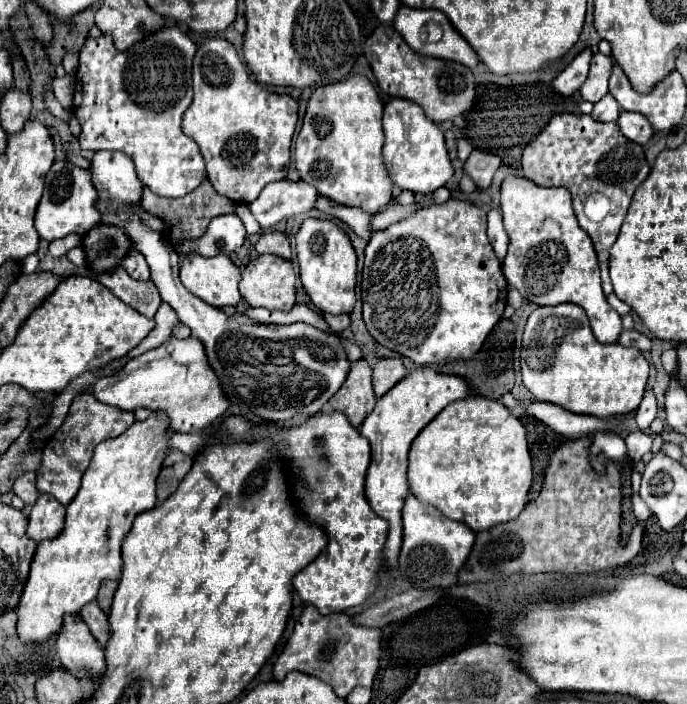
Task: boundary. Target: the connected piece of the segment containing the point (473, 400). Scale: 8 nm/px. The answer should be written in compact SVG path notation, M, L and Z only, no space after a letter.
M475 395L463 401L453 401L413 441L409 449L407 479L411 493L419 501L433 505L449 519L467 523L473 531L485 531L499 523L513 521L527 503L527 493L533 479L525 427L497 399Z

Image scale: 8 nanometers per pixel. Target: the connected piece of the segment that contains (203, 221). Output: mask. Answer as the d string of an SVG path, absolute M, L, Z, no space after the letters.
M203 179L195 191L191 191L189 195L185 195L181 199L163 199L163 197L157 197L149 187L145 187L143 195L141 195L141 205L145 211L149 211L151 215L155 215L163 221L163 225L165 225L163 237L171 247L177 247L183 241L195 241L199 237L203 237L203 233L207 231L207 225L213 217L235 213L235 203L223 195L217 195L217 191L211 187L209 179Z

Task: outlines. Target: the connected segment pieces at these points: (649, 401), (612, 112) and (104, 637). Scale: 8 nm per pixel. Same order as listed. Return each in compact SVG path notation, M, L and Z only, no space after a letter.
M647 389L647 391L645 391L645 397L643 397L643 401L641 401L639 409L637 409L637 415L635 415L637 427L639 427L641 431L647 431L647 429L649 429L649 425L651 425L651 421L655 419L655 415L657 415L655 393L653 393L651 389Z
M607 93L601 101L595 103L591 117L597 121L617 121L619 113L621 113L621 109L619 109L617 99L613 99L613 95Z
M97 601L85 605L83 611L81 611L81 617L83 617L83 621L87 623L87 627L91 629L93 637L99 641L99 645L105 647L105 643L109 641L109 619L107 619L107 615L99 609Z

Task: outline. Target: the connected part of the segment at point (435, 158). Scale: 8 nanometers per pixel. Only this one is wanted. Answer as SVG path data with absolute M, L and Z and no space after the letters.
M395 97L385 103L383 111L383 163L389 171L389 177L401 189L409 189L413 193L433 193L443 187L453 177L453 165L447 155L443 131L439 125L429 121L421 107L413 101Z

